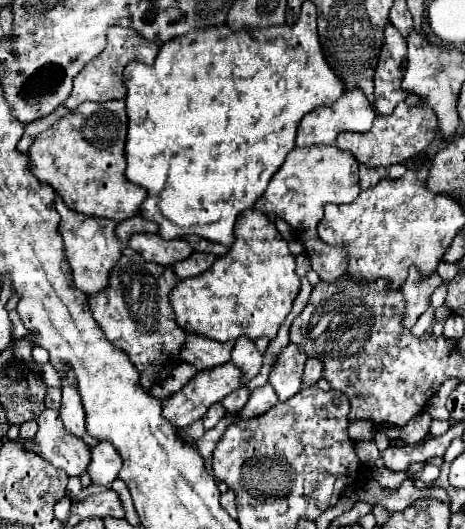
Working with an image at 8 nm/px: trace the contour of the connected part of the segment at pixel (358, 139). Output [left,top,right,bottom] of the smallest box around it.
[336,103,438,167]

